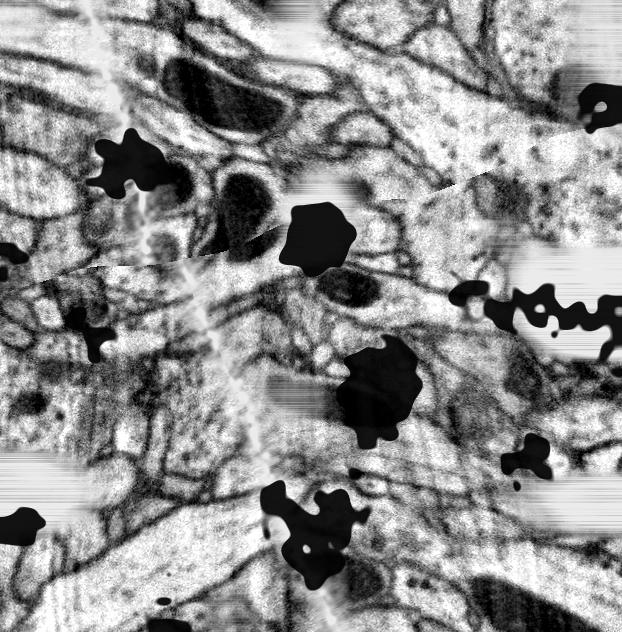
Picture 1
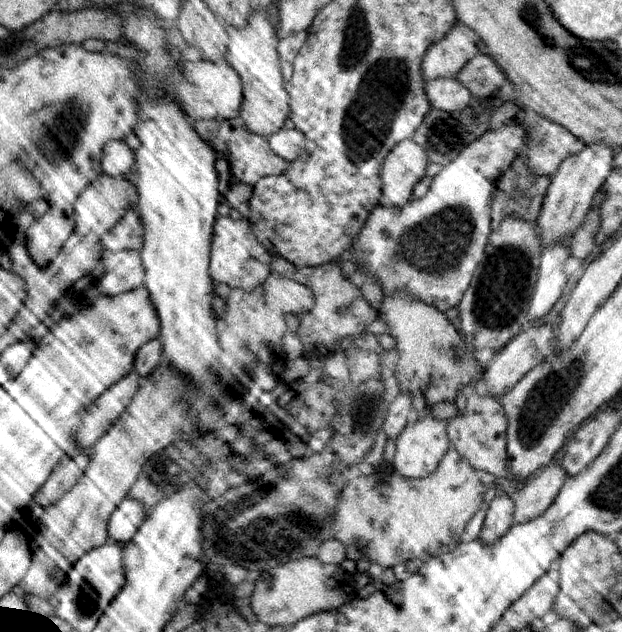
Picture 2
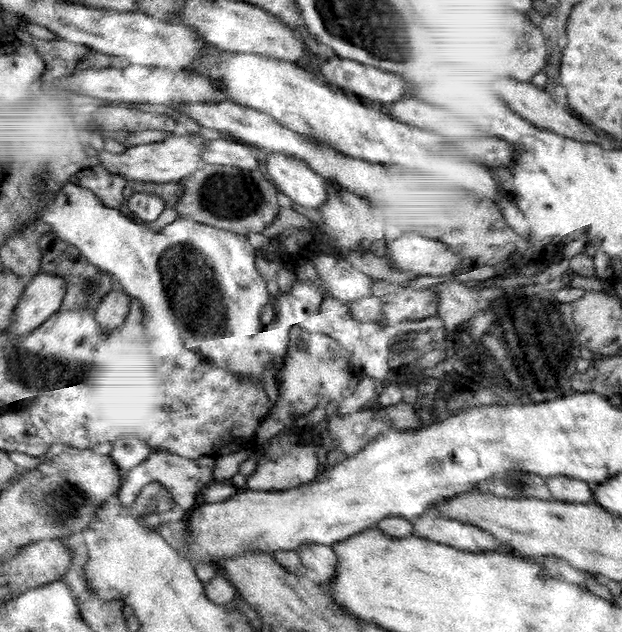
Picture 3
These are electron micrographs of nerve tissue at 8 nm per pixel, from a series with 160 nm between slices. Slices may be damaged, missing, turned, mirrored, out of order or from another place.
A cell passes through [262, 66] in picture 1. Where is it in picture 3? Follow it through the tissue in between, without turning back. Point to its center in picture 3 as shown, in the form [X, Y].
[412, 112]

